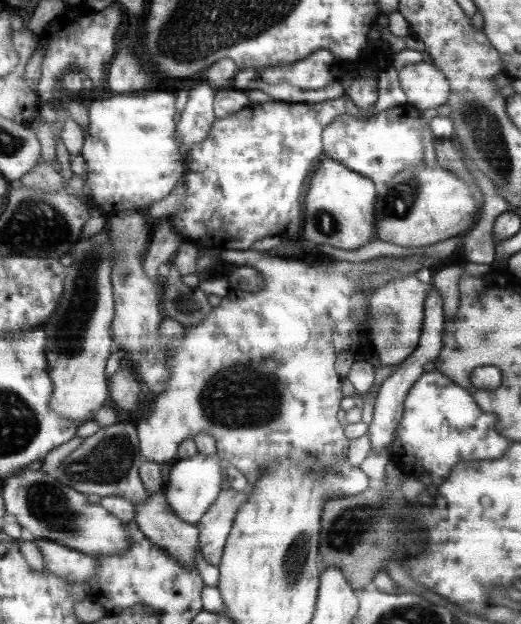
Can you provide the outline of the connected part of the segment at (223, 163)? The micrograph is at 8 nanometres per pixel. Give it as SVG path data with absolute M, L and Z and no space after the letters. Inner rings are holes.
M390 64L387 71L381 73L381 95L379 103L374 108L362 112L346 95L331 101L314 103L265 102L255 103L241 111L222 117L215 121L210 134L183 158L184 174L187 182L186 198L181 208L169 215L178 232L186 237L186 241L193 243L199 249L209 247L215 249L249 249L255 241L263 237L287 236L295 237L303 223L301 207L303 207L303 179L309 177L311 167L320 163L324 149L321 149L321 131L326 129L335 118L349 114L353 117L368 118L381 111L387 111L395 106L407 103L408 99L397 79L397 70Z

